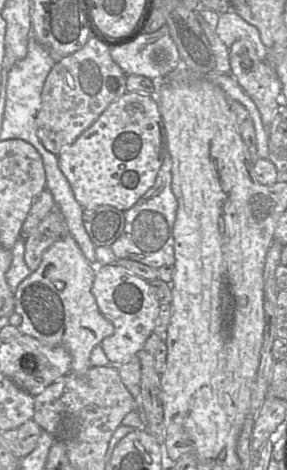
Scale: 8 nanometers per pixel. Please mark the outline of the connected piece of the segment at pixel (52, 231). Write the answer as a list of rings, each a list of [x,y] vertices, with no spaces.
[[[53,209],[25,241],[24,260],[31,272],[39,267],[43,253],[67,234],[70,233],[63,214]]]

